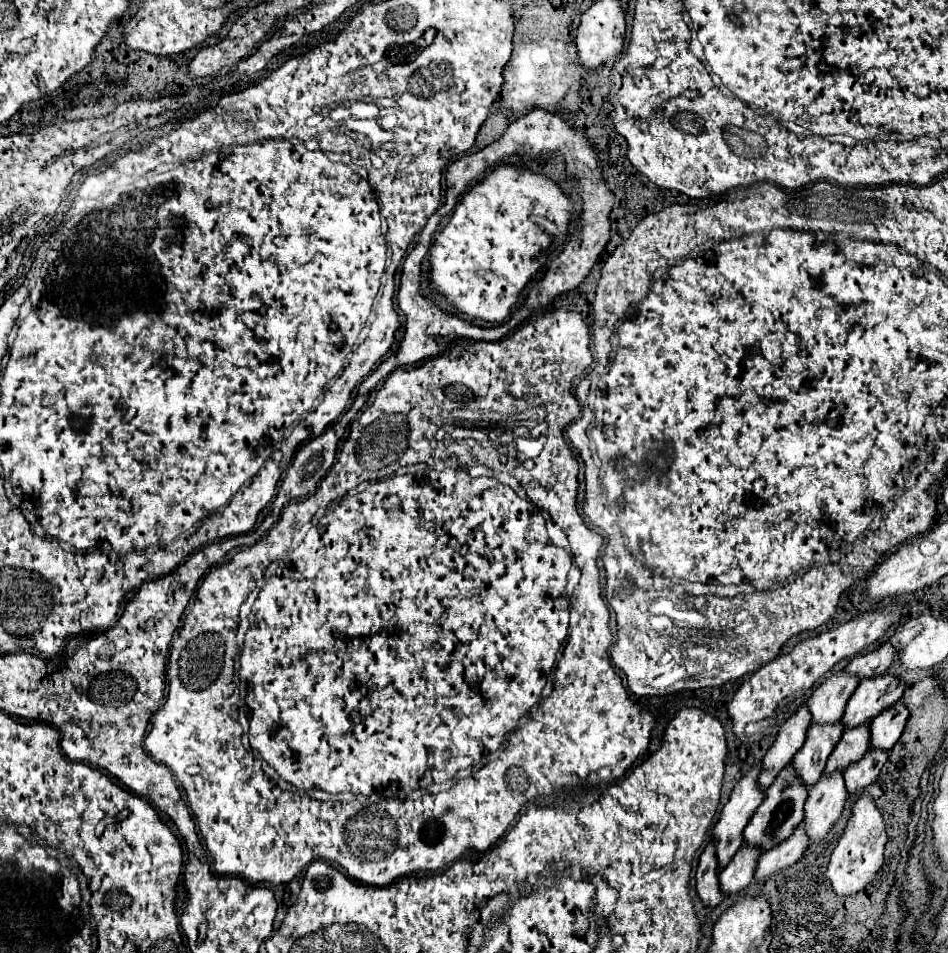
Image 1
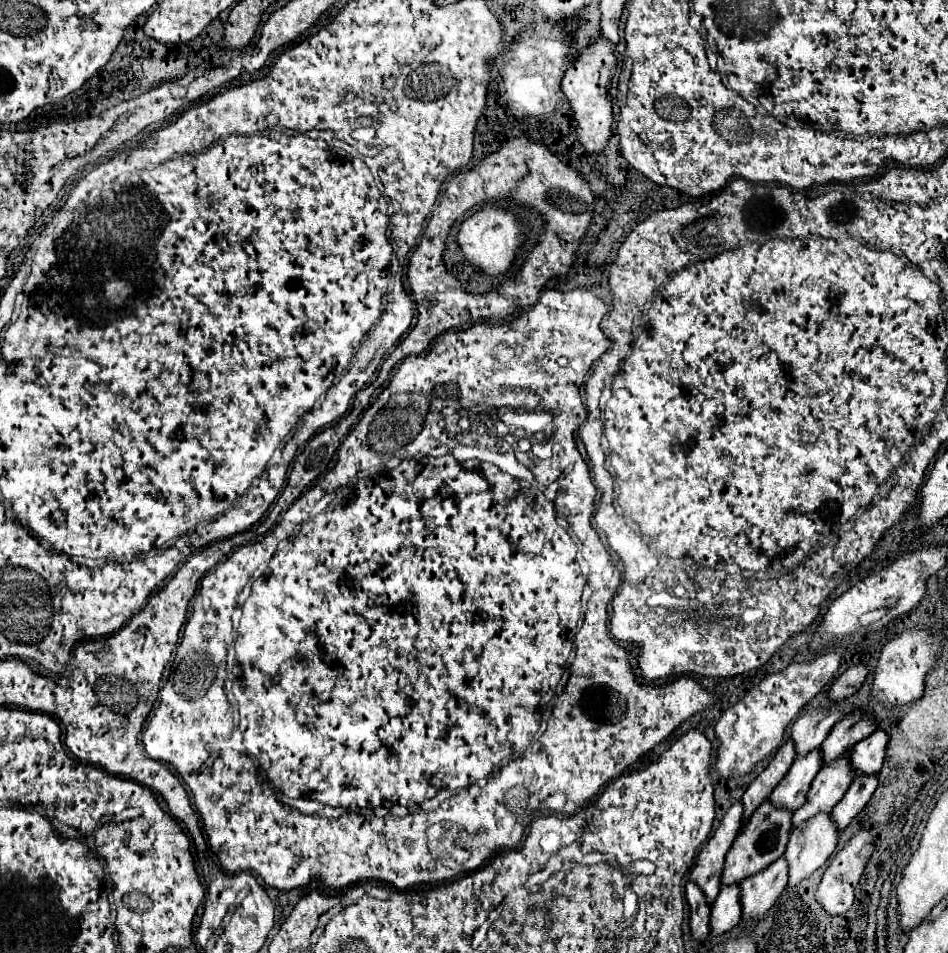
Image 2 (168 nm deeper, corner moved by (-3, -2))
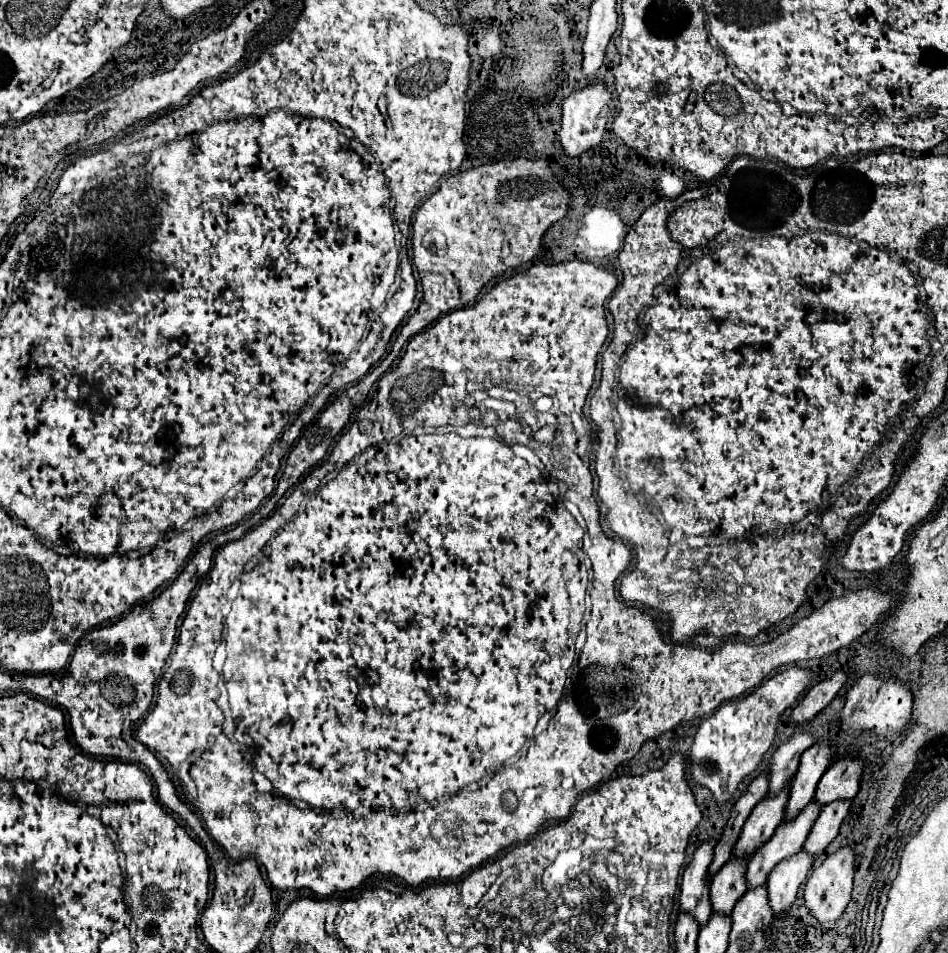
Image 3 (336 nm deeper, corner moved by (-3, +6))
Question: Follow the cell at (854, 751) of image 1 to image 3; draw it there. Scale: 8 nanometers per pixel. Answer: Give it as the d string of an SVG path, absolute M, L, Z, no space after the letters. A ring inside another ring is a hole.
M810 802L796 816L796 820L792 820L788 824L780 824L776 828L772 840L768 844L764 844L764 848L760 848L760 852L756 852L756 856L752 856L752 860L746 866L746 886L748 888L756 888L756 886L766 884L768 874L772 872L772 868L778 862L800 852L818 812L820 812L820 806Z

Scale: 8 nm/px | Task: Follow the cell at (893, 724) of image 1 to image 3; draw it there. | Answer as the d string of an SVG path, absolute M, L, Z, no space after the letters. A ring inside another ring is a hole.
M842 758L830 764L816 786L814 802L818 806L826 806L836 800L852 800L858 792L862 770L864 762L856 758Z

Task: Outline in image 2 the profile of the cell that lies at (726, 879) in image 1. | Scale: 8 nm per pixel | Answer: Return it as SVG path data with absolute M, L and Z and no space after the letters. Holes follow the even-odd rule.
M740 884L736 888L720 888L718 898L712 904L710 930L712 934L722 934L732 930L742 916L740 910Z

